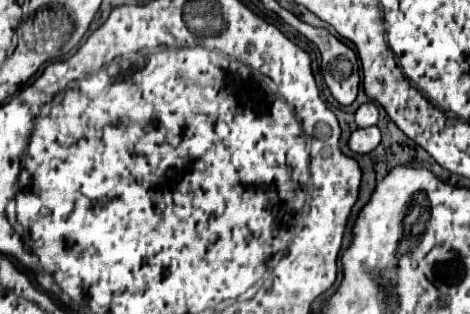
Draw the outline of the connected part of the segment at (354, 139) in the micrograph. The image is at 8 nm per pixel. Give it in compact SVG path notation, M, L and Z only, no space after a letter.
M371 126L371 128L357 128L349 136L347 146L355 154L369 154L371 150L377 148L379 142L381 142L381 132L377 126Z

